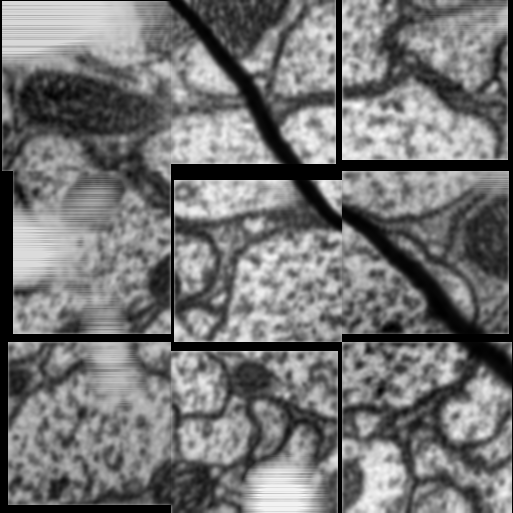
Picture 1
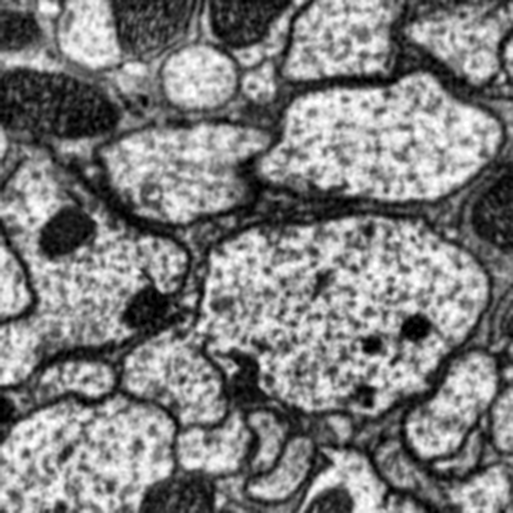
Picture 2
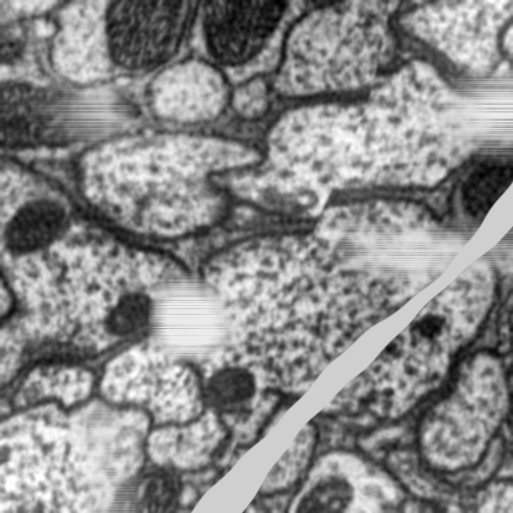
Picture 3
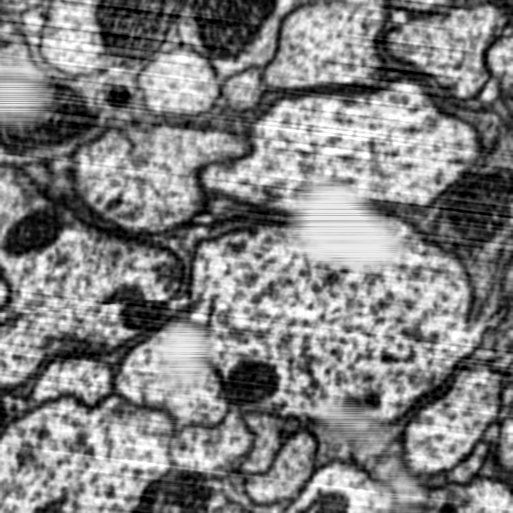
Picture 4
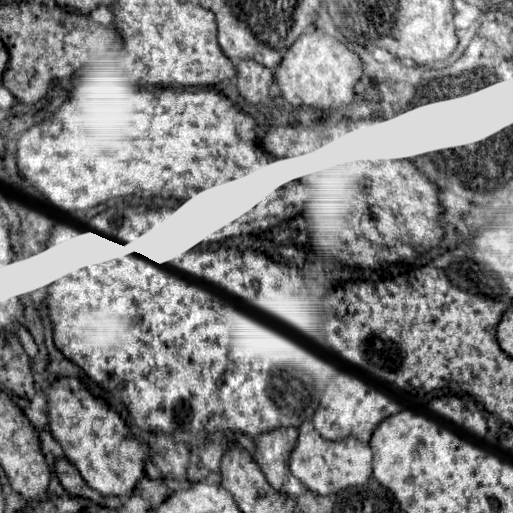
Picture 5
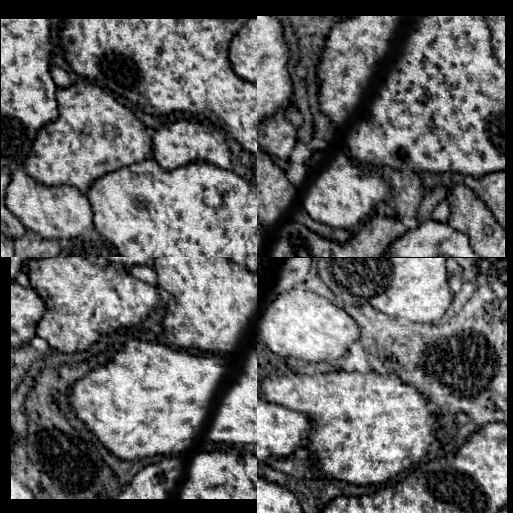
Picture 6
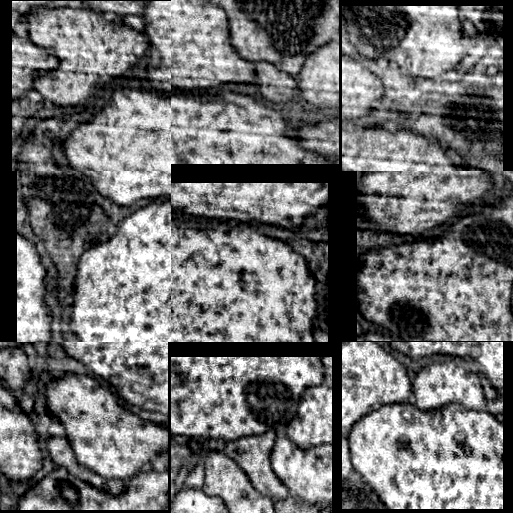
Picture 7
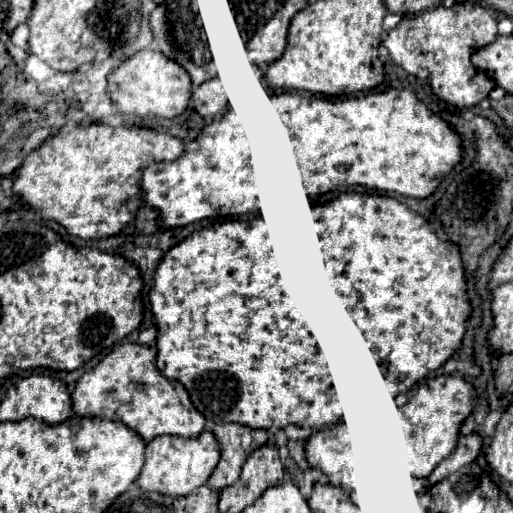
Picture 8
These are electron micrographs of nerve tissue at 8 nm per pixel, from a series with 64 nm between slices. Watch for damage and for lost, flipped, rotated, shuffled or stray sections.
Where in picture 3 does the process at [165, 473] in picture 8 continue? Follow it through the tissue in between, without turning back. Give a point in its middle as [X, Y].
[190, 447]

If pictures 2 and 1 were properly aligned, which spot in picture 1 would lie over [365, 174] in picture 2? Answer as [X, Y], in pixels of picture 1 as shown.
[352, 187]

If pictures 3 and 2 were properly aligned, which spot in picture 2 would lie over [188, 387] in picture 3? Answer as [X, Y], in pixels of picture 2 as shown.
[207, 389]

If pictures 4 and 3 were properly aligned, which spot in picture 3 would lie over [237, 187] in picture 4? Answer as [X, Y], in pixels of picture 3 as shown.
[238, 195]

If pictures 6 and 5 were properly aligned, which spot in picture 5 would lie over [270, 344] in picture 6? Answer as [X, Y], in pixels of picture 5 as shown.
[293, 93]

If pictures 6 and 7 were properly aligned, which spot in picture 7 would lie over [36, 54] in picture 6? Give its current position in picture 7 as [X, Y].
[294, 313]

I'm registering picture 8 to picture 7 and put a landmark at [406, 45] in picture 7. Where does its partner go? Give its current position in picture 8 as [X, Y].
[91, 41]

